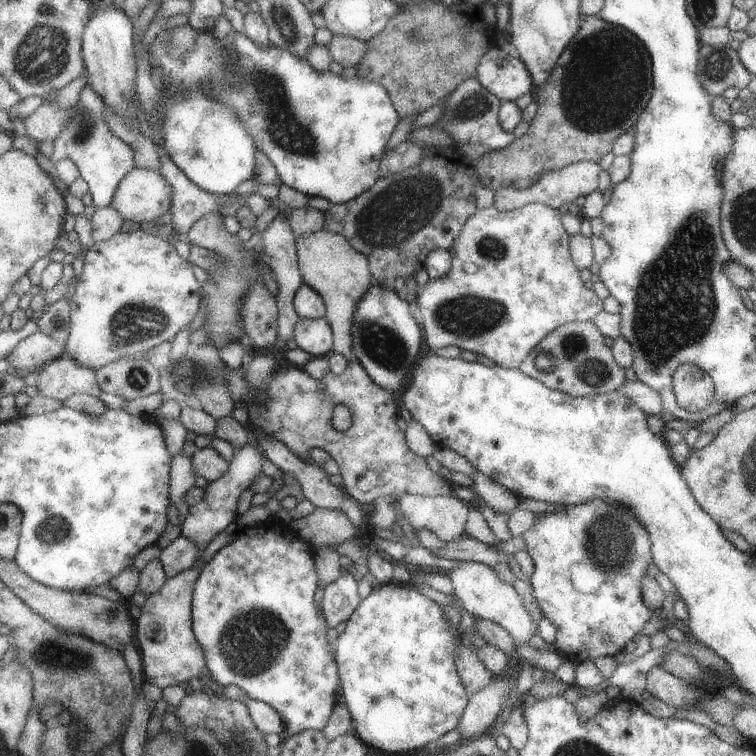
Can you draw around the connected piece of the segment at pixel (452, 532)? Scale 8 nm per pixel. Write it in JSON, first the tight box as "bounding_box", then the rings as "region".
{"bounding_box":[399,494,472,543],"region":[[[408,494],[399,501],[404,518],[415,532],[432,530],[446,543],[466,536],[465,523],[472,507],[454,494]]]}

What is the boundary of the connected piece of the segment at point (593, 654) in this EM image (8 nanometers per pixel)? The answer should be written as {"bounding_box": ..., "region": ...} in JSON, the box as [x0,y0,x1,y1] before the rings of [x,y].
{"bounding_box":[522,500,652,665],"region":[[[590,500],[566,505],[562,510],[535,513],[536,524],[522,534],[526,552],[534,561],[530,588],[545,618],[556,628],[553,645],[562,652],[561,658],[578,665],[600,656],[616,657],[624,646],[642,634],[652,613],[642,601],[642,581],[652,564],[650,540],[646,528],[618,502]]]}

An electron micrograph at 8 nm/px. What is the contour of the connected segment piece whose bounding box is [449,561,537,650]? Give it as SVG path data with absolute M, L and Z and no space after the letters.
M459 561L454 570L449 570L449 578L454 595L467 616L481 617L500 624L512 636L516 650L520 644L530 644L530 640L537 634L537 623L530 618L518 592L511 584L502 582L492 567L482 563Z

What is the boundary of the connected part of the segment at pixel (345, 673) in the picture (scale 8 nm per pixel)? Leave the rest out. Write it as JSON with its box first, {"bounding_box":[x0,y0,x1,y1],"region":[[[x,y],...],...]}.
{"bounding_box":[336,581,470,752],"region":[[[395,581],[374,590],[350,618],[344,634],[336,644],[343,694],[356,723],[355,733],[372,747],[388,751],[410,752],[435,746],[444,735],[462,722],[470,694],[456,674],[456,636],[450,628],[448,614],[440,602],[430,600],[412,585]]]}

